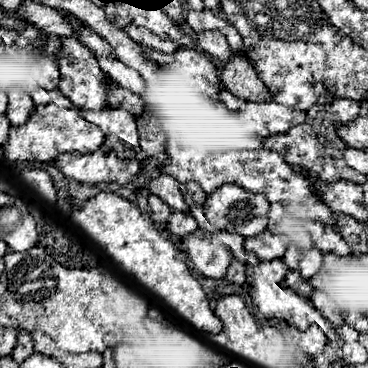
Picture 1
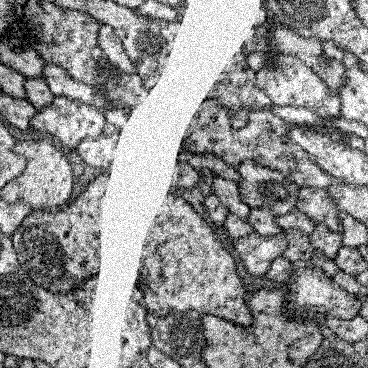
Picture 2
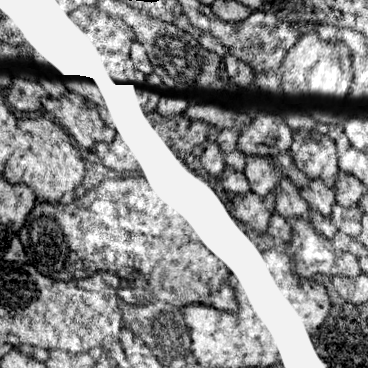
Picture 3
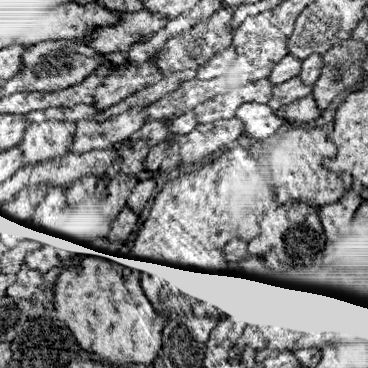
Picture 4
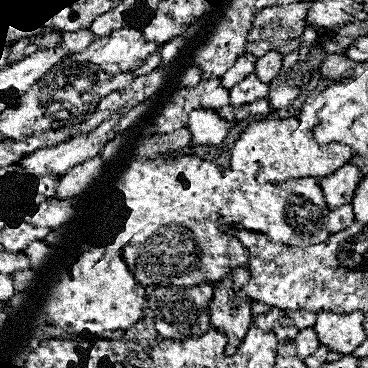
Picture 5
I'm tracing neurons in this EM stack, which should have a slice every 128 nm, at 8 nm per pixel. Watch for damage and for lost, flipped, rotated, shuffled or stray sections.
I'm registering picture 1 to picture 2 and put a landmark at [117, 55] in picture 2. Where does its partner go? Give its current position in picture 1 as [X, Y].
[134, 83]

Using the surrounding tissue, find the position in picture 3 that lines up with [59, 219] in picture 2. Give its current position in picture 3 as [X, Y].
[65, 219]

